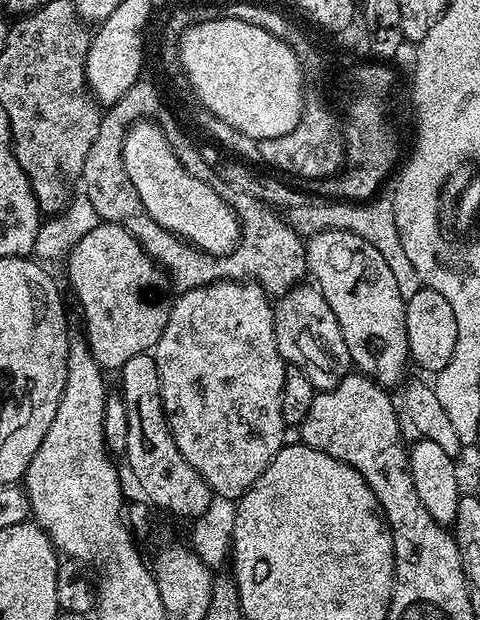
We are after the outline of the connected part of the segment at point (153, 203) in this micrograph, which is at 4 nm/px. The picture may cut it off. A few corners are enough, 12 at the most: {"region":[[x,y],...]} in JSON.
{"region":[[136,121],[123,165],[147,213],[208,255],[239,215],[185,170],[155,121]]}

